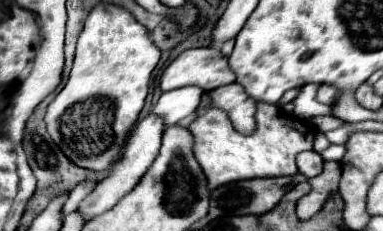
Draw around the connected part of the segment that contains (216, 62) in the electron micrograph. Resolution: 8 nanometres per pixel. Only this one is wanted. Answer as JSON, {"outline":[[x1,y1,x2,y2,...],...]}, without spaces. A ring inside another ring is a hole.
{"outline":[[192,48,170,62,160,76,160,88,166,92,194,84,210,92,234,80,236,76,228,66,228,58,218,48]]}

